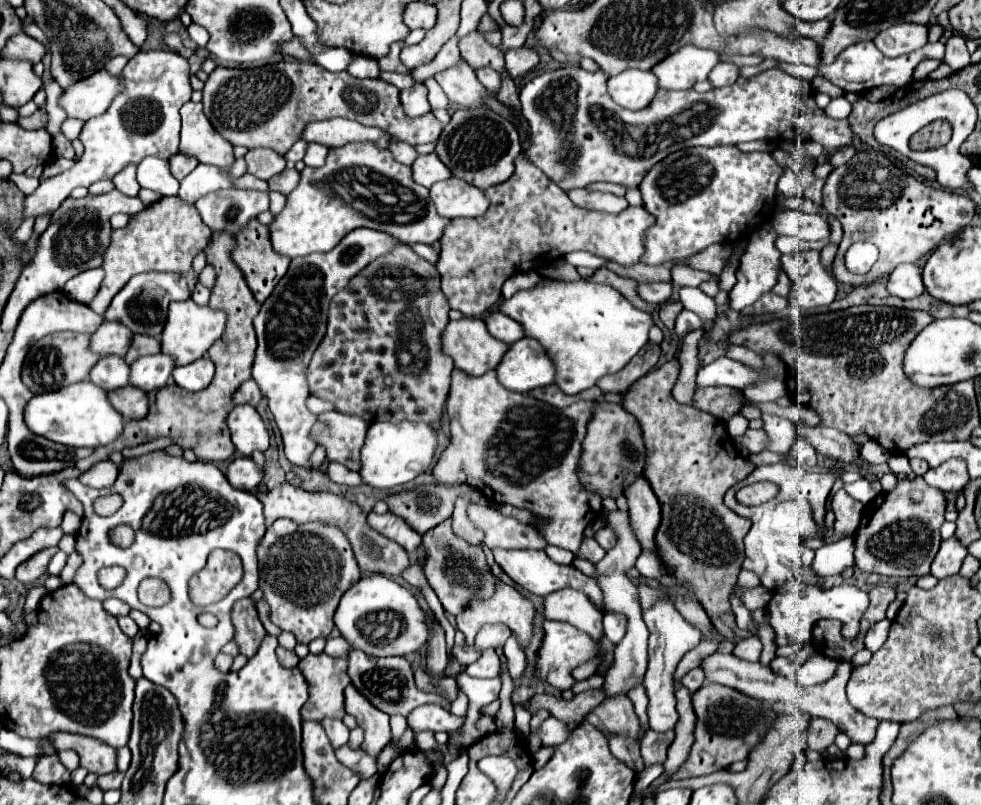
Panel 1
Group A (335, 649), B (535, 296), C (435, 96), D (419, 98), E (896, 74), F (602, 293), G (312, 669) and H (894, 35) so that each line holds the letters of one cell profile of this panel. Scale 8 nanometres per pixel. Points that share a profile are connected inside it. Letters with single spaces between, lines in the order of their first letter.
A
B F
C
D
E
G
H

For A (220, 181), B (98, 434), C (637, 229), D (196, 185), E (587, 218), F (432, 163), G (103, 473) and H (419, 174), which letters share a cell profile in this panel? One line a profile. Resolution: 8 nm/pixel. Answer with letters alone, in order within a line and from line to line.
A D
B
C E
F H
G

